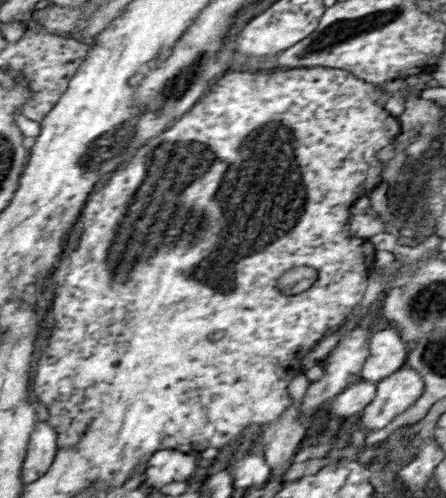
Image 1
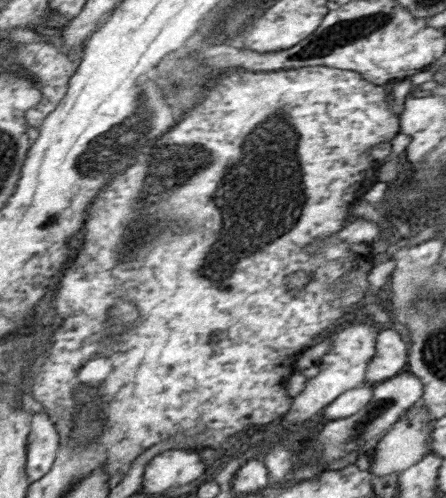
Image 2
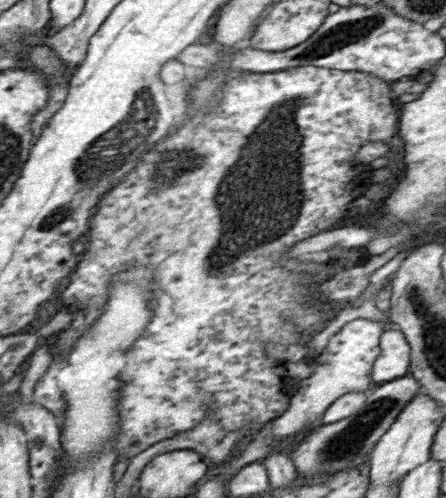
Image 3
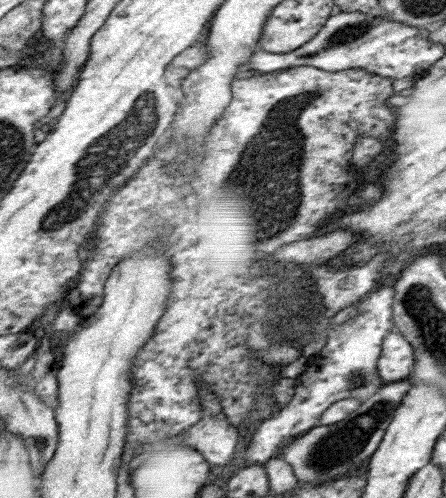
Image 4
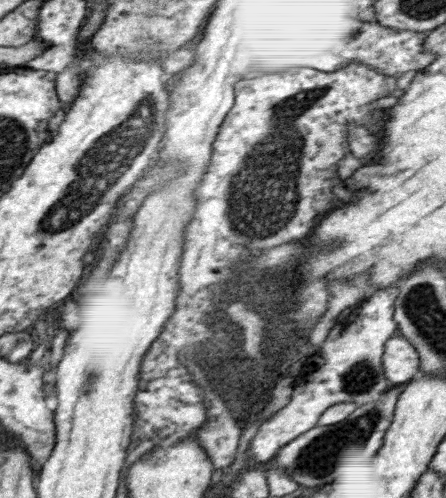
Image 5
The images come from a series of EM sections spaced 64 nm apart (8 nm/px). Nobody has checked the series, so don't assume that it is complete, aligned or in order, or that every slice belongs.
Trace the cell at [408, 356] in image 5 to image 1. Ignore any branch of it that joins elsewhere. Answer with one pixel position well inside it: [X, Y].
[388, 350]

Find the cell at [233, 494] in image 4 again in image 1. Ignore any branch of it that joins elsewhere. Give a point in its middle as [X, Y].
[251, 473]

